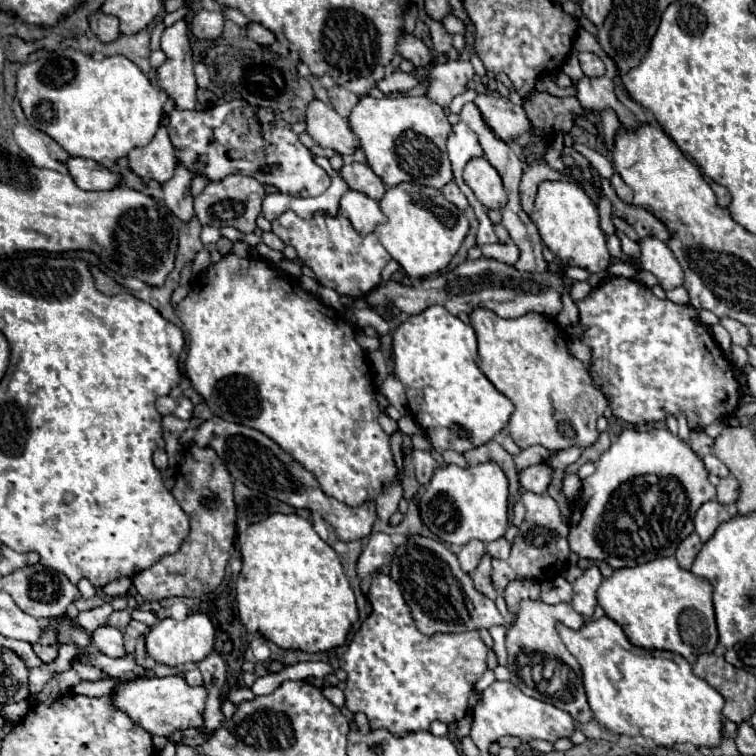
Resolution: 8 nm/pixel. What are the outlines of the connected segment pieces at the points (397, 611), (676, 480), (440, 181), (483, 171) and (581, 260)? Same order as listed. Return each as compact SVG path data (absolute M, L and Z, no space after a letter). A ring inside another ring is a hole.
M382 573L372 579L368 603L372 605L370 615L338 661L348 673L346 707L352 713L366 713L372 729L382 727L396 735L428 729L436 719L450 723L464 717L472 685L486 671L488 647L478 631L438 637L422 635L410 617L410 609L406 609L400 587Z
M626 429L600 457L594 475L582 479L582 495L572 503L570 549L584 559L606 561L612 569L644 565L656 557L672 557L678 545L694 531L698 507L714 499L714 493L716 489L708 481L702 459L680 437L674 437L668 429Z
M360 97L352 109L350 127L366 155L370 169L388 185L396 187L402 181L442 189L452 177L450 159L446 153L446 139L452 125L448 123L442 107L428 97Z
M484 157L468 161L464 169L464 181L486 209L504 209L506 191L502 187L502 179Z
M544 181L538 187L536 205L532 211L532 221L538 227L538 233L544 245L570 267L582 267L590 273L598 273L610 267L610 253L606 247L606 235L600 229L598 209L592 199L582 191L582 187L570 181Z

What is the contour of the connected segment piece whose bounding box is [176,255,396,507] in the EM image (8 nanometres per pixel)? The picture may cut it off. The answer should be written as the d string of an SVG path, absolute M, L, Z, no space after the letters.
M226 255L226 257L222 257L222 261L210 265L202 277L198 277L198 281L192 285L190 293L176 305L176 315L184 323L184 327L188 331L188 339L190 339L188 357L184 361L186 375L192 381L192 387L204 397L204 401L212 409L212 413L218 413L218 417L222 417L224 421L252 427L252 429L264 433L266 437L270 437L272 441L276 441L294 461L298 461L304 469L314 473L322 491L328 497L334 497L350 507L358 507L366 501L376 499L384 491L384 487L388 487L394 481L396 469L394 469L394 461L392 461L392 453L390 453L390 445L388 445L388 435L378 425L380 409L378 409L378 403L372 393L374 385L372 385L372 375L370 375L366 353L356 343L354 328L348 325L348 322L346 323L332 307L324 305L318 297L304 291L296 281L282 277L276 269L272 269L262 259L240 259L236 255Z

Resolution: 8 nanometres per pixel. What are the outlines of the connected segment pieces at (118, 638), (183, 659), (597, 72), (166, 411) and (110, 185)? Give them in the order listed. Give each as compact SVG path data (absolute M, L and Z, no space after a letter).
M102 625L92 633L92 641L98 647L100 653L108 655L108 657L126 657L126 649L124 649L124 637L122 631L110 627L110 625Z
M190 613L186 619L182 621L174 621L174 619L162 619L160 623L156 623L148 635L146 635L146 651L148 655L162 665L188 665L188 663L198 663L204 657L208 657L214 649L214 625L212 621L204 615L204 613Z
M578 53L578 59L580 59L580 65L582 65L582 71L586 77L602 77L606 73L604 69L604 63L598 55L594 53Z
M168 395L158 397L156 399L156 409L158 409L160 415L172 415L174 409L176 409L176 401L172 397L168 397Z
M68 157L64 161L68 173L72 175L74 183L80 189L86 191L108 191L120 185L120 177L116 173L112 173L108 167L98 165L90 159L82 159L82 157Z

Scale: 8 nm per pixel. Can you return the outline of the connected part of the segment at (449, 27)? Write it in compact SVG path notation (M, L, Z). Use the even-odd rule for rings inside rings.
M446 15L444 21L442 21L442 25L446 27L446 31L448 31L450 35L454 35L454 33L464 33L464 25L462 25L462 21L456 19L454 15Z

